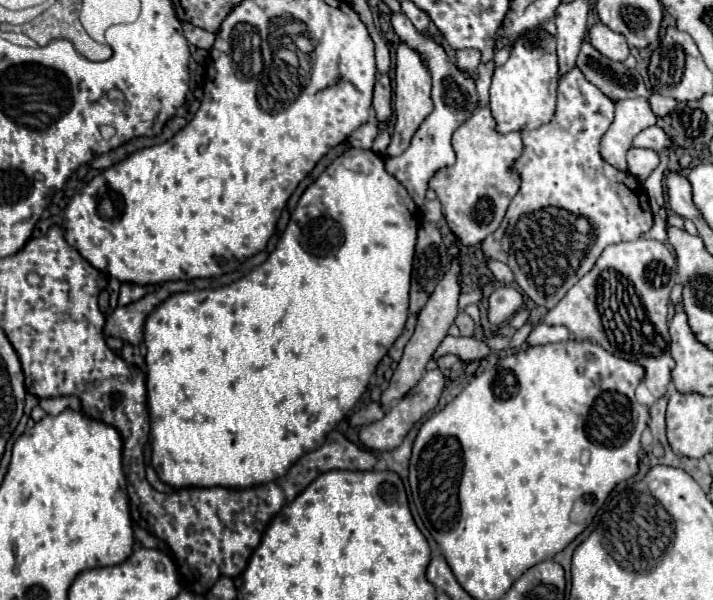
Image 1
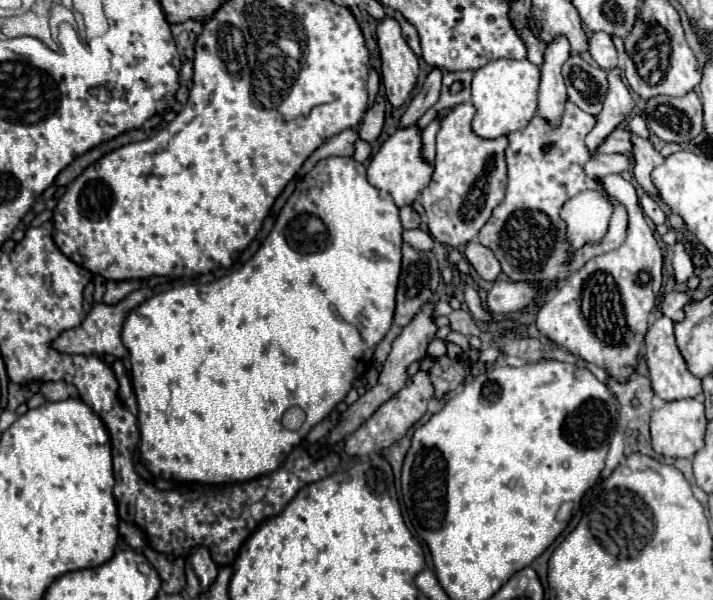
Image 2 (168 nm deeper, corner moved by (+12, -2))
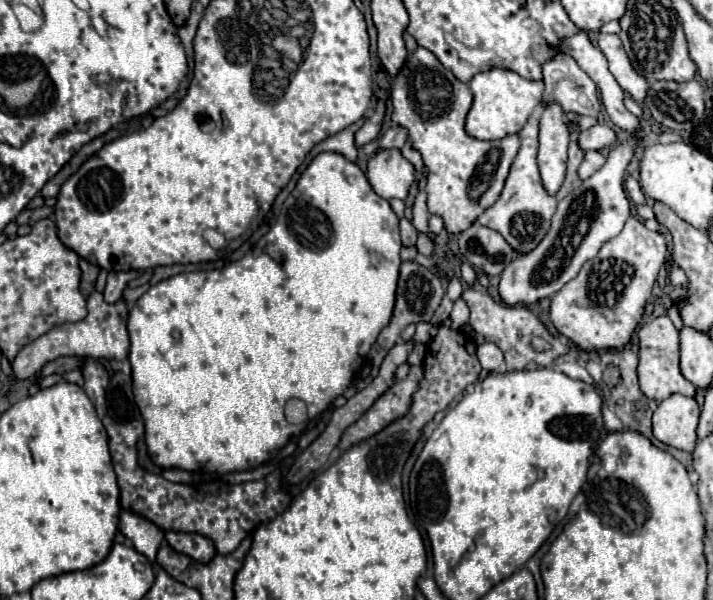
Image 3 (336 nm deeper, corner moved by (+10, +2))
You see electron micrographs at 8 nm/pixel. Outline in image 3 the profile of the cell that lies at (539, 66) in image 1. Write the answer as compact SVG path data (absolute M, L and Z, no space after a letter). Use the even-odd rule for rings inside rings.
M492 68L488 72L480 72L470 80L470 88L474 94L474 104L466 116L466 132L476 140L500 140L510 134L518 134L526 124L528 116L542 100L544 84L532 82L518 76L512 70Z

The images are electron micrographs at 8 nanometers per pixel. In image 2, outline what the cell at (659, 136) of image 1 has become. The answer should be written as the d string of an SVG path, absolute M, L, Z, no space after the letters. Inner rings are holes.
M620 124L620 126L604 140L604 144L598 148L598 152L604 152L604 154L614 154L614 152L628 154L628 152L632 152L632 140L630 140L628 124Z

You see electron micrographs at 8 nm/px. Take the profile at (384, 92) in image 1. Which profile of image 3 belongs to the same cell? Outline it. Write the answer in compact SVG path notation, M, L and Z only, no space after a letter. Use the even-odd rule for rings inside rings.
M380 106L380 108L376 110L376 114L370 116L370 118L366 118L366 124L362 124L362 126L356 130L356 134L354 134L354 144L356 144L356 148L362 148L364 144L368 144L368 142L372 142L372 140L378 138L380 128L382 128L382 120L384 120L384 106Z

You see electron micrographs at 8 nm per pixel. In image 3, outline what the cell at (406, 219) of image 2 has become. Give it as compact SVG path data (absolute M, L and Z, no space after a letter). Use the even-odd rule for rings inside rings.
M406 218L400 220L400 236L402 236L402 246L414 246L416 244L418 232L412 226L412 222L408 222Z

